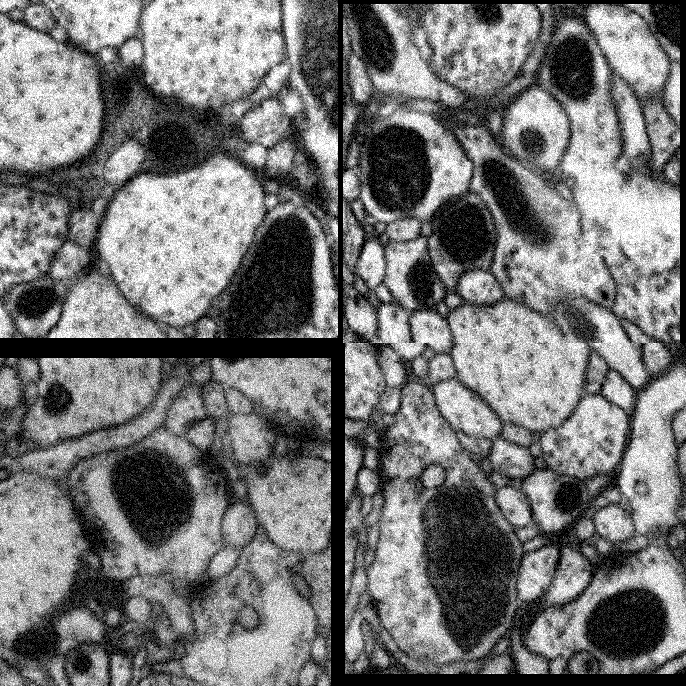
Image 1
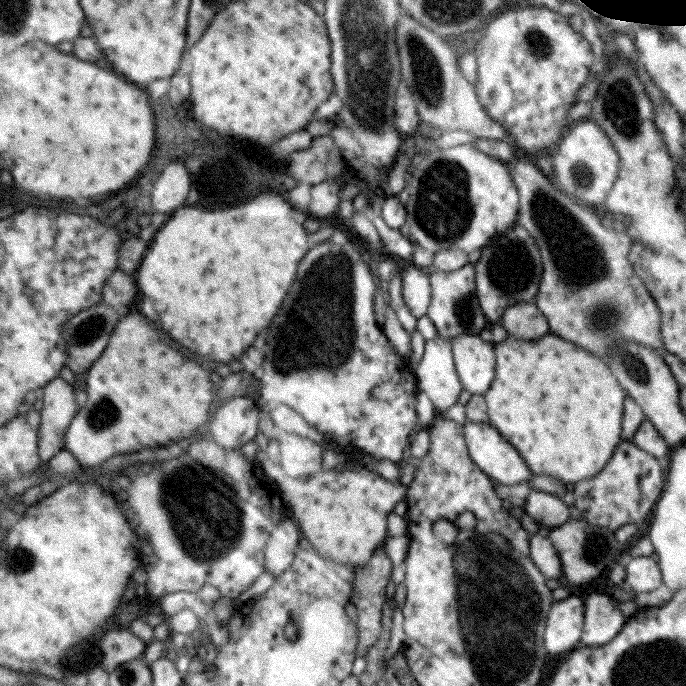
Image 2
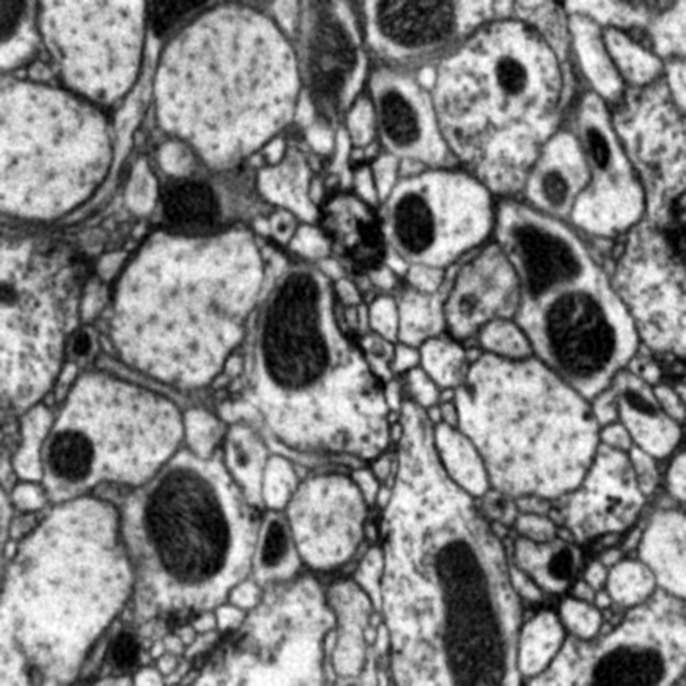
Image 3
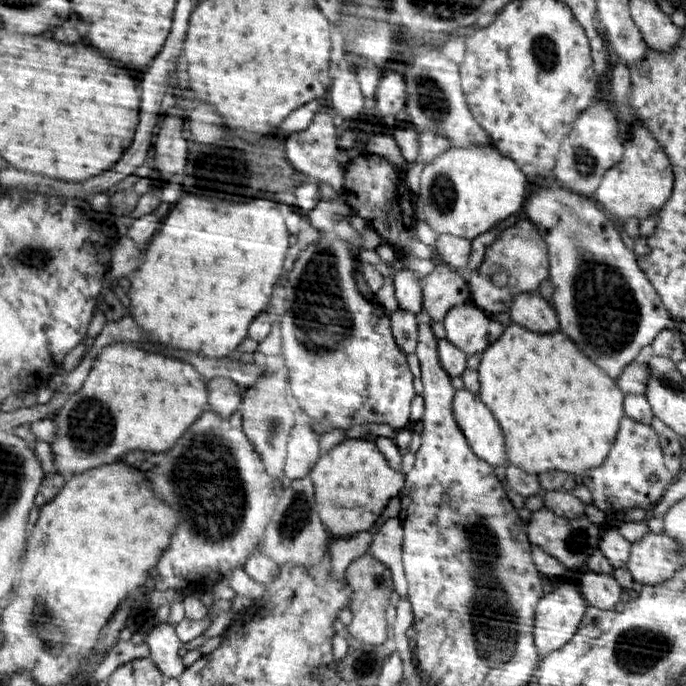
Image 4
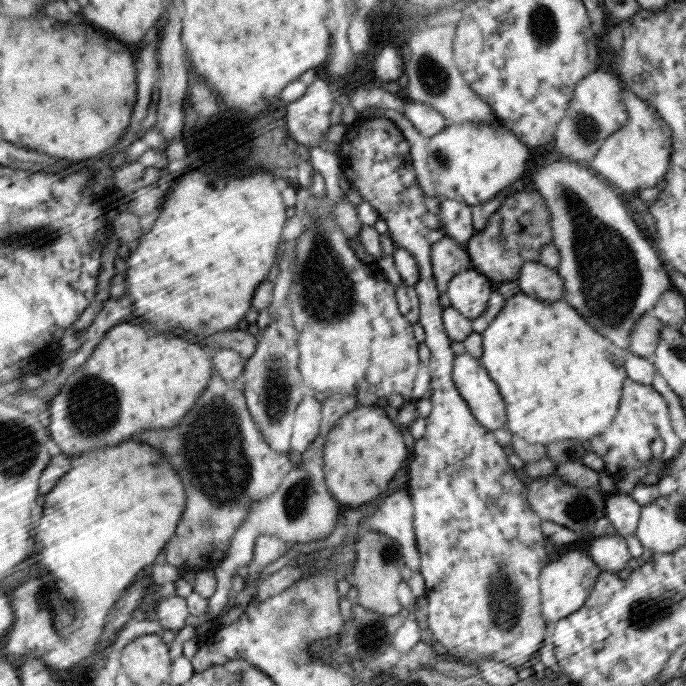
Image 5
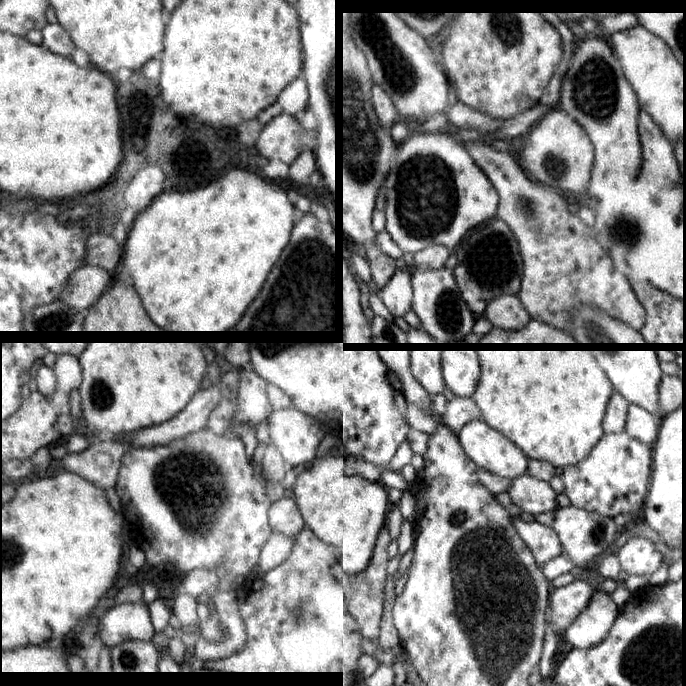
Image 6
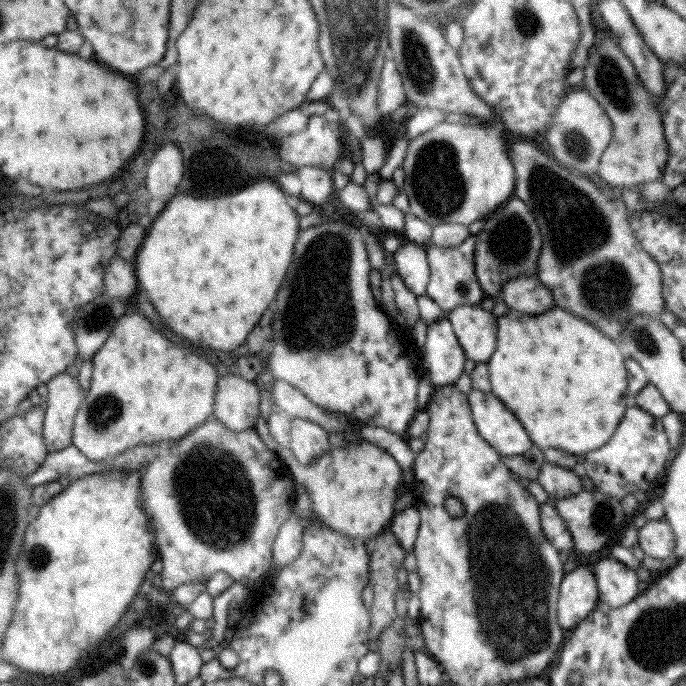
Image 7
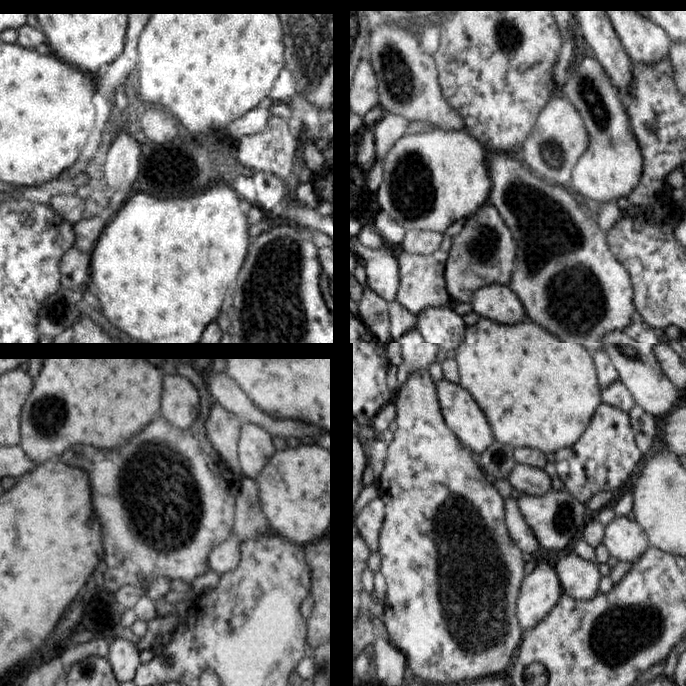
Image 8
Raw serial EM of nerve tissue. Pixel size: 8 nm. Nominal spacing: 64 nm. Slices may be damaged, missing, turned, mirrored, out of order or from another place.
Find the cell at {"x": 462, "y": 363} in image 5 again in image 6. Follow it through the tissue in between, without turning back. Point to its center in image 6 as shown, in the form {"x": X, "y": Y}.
{"x": 488, "y": 449}

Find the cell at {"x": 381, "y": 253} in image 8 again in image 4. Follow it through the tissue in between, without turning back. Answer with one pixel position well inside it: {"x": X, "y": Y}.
{"x": 407, "y": 286}

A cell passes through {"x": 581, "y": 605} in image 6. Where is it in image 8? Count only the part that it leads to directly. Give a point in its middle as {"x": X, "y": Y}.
{"x": 543, "y": 589}

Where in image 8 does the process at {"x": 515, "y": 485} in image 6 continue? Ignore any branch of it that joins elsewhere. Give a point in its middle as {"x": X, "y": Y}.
{"x": 531, "y": 481}

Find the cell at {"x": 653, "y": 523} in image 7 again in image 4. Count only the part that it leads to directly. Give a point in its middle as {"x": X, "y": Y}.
{"x": 657, "y": 559}

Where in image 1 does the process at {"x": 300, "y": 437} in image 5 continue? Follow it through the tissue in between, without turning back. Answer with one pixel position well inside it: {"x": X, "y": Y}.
{"x": 253, "y": 437}

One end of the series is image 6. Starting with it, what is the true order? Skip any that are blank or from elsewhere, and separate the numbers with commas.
6, 1, 2, 7, 8, 3, 4, 5

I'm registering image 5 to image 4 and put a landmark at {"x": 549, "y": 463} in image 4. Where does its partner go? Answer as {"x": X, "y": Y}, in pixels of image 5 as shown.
{"x": 554, "y": 428}

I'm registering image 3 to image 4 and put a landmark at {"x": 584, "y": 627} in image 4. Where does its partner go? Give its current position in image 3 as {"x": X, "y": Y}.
{"x": 566, "y": 654}

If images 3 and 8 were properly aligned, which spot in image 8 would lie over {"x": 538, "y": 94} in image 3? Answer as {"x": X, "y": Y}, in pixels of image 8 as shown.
{"x": 539, "y": 62}

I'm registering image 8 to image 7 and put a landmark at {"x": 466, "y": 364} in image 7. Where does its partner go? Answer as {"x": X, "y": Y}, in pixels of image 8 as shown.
{"x": 437, "y": 356}

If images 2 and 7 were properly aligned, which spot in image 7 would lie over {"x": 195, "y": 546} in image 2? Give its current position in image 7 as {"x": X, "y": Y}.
{"x": 206, "y": 533}

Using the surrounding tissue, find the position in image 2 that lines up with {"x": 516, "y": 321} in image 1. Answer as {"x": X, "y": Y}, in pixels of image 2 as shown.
{"x": 559, "y": 353}

